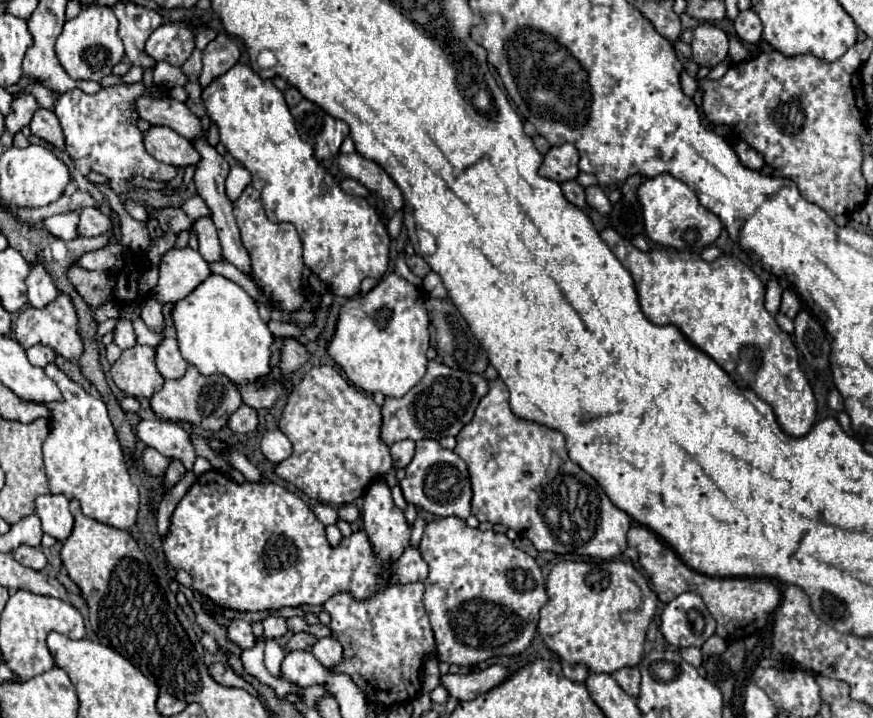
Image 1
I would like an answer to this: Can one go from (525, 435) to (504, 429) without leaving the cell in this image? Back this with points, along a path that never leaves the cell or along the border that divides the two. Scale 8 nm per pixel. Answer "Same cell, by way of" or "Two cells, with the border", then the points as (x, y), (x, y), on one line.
Same cell, by way of (517, 427)

